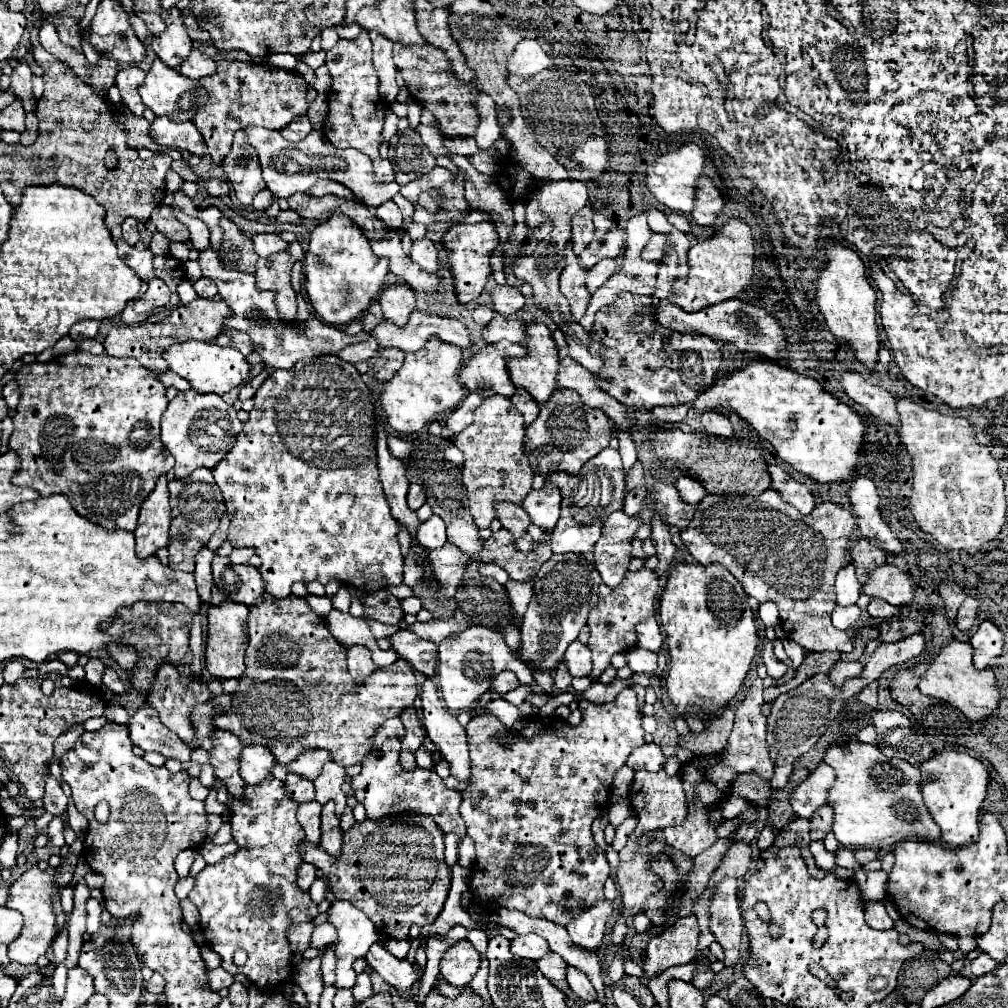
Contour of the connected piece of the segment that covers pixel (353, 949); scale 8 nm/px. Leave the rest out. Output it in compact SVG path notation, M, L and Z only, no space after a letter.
M334 902L334 924L340 926L336 928L336 940L332 942L338 960L334 986L350 990L356 982L352 962L360 956L366 956L370 946L378 942L378 930L370 918L350 902Z

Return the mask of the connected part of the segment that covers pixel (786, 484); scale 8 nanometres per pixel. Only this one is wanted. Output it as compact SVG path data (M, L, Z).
M768 466L770 478L772 478L772 490L778 490L782 494L782 500L792 504L800 514L810 514L814 510L814 496L808 492L808 488L796 480L792 480L780 466Z

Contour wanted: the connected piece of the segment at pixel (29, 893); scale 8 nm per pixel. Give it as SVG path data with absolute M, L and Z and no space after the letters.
M32 866L30 870L26 870L8 890L8 900L6 900L6 908L18 910L24 916L24 924L22 924L22 934L18 936L18 940L14 940L8 946L8 956L12 962L18 964L36 964L36 960L40 956L46 954L48 946L54 940L54 922L56 916L52 912L52 894L58 890L56 886L52 886L54 880L54 870L40 870L36 866Z

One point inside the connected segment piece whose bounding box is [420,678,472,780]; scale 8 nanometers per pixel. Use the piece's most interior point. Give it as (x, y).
(444, 730)

